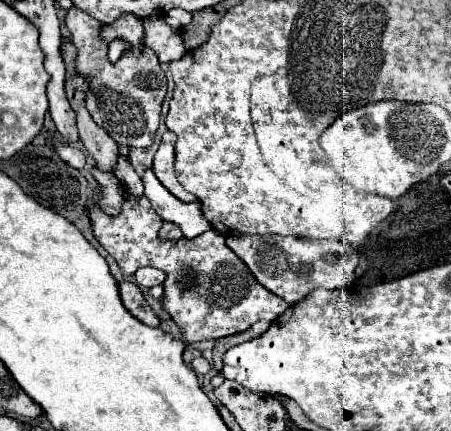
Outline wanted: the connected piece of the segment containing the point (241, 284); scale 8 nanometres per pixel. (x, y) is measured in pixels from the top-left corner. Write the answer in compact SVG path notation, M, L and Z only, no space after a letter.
M102 185L94 189L94 199L88 207L94 237L116 259L124 275L130 275L144 265L158 267L166 273L162 299L164 309L182 329L186 343L220 339L226 335L246 331L258 319L274 321L290 307L282 297L274 295L272 291L266 291L264 285L258 285L256 277L250 273L246 263L226 247L224 235L216 229L210 229L194 239L182 237L178 241L162 241L158 237L162 219L152 209L146 195L134 197L124 191L120 215L106 215L98 205L100 199Z

